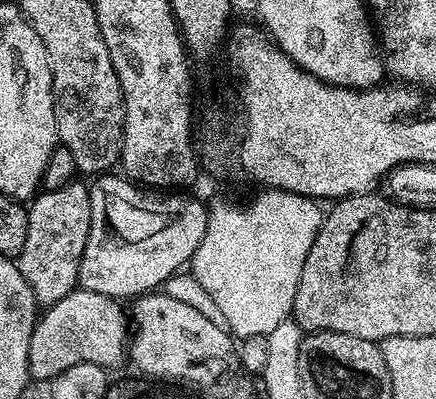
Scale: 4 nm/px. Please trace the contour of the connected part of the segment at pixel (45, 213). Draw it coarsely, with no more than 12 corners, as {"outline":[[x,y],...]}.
{"outline":[[88,184],[40,190],[17,256],[36,304],[76,290],[91,224]]}

